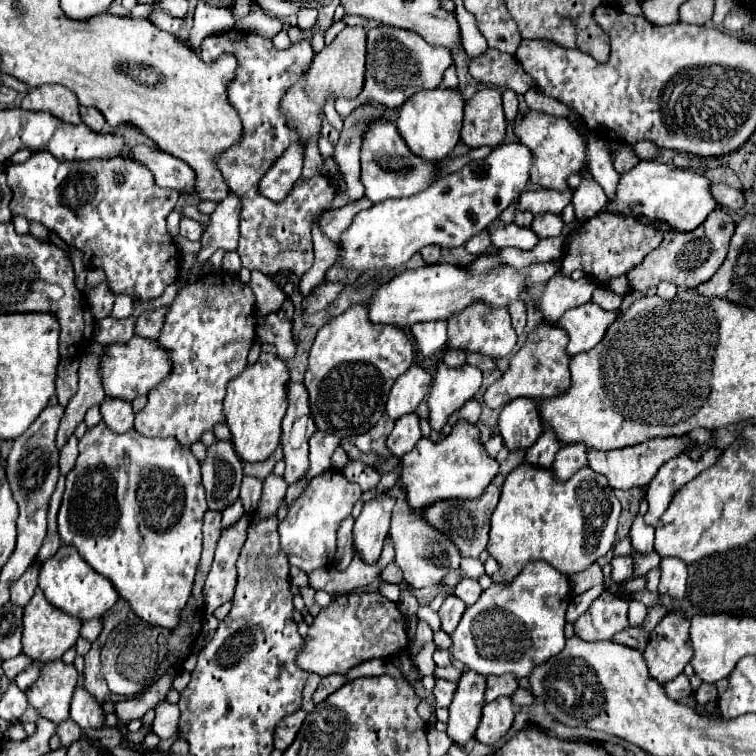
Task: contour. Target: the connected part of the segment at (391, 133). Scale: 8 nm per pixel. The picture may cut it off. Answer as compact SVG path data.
M374 120L370 124L368 132L364 132L364 148L360 150L360 160L362 160L360 182L366 188L366 196L374 204L388 198L412 196L428 188L436 180L436 164L414 156L400 138L396 124L390 120Z

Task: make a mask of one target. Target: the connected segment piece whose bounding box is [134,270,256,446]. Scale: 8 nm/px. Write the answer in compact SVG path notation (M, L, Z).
M210 272L200 276L194 284L188 284L172 302L164 316L164 326L160 330L158 344L168 352L172 362L170 374L164 382L156 384L152 392L148 392L148 404L142 412L136 414L134 430L142 436L158 436L176 438L182 446L190 446L200 440L204 430L212 430L216 422L224 422L222 400L226 396L226 384L240 376L246 368L248 350L256 340L256 308L250 286L242 286L236 274L228 272Z

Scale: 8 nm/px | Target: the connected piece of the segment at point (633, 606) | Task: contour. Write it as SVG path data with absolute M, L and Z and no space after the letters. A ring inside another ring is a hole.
M632 600L628 612L630 612L630 614L628 614L628 616L630 616L630 618L628 618L628 620L630 620L628 624L630 624L630 626L640 626L642 620L644 620L644 616L646 616L646 606L644 606L642 602Z

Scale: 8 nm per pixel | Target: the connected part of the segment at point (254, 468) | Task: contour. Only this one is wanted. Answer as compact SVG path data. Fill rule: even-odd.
M278 448L278 450L276 450L268 460L264 460L264 462L244 464L244 474L246 474L246 476L256 476L256 478L264 480L266 474L272 472L272 468L274 468L274 464L276 464L278 460L282 460L282 448Z

